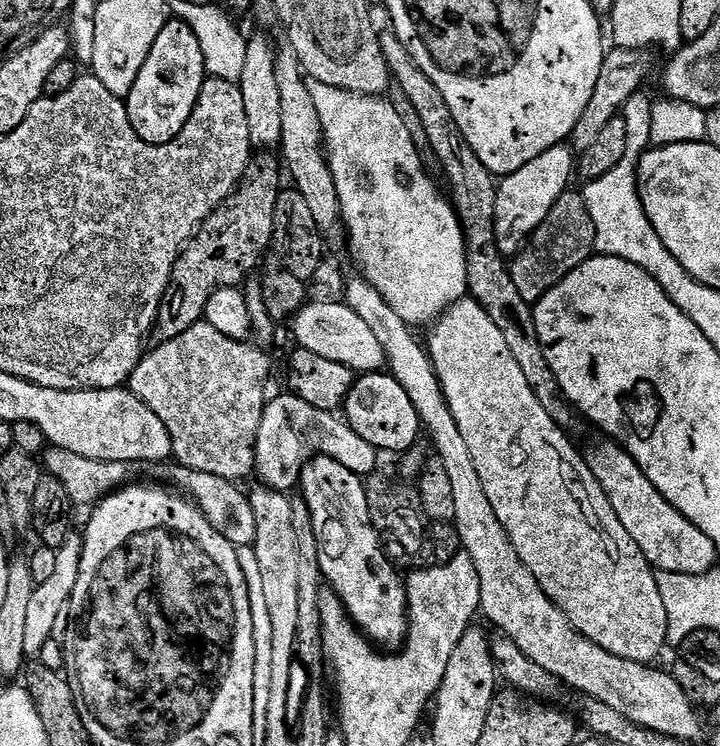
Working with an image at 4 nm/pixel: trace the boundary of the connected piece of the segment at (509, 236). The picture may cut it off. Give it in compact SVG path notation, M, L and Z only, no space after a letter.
M567 143L555 144L546 154L538 154L531 162L526 162L522 170L503 177L496 189L496 209L494 210L494 230L498 250L505 258L511 258L528 243L528 239L542 226L542 218L550 214L550 206L558 202L563 192L569 191L573 176L574 152Z

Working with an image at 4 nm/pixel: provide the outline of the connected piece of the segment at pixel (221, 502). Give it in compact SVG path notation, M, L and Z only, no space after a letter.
M175 462L161 463L158 471L160 471L161 478L165 480L161 481L191 500L197 508L202 510L207 521L232 545L251 547L255 543L257 526L254 510L250 506L249 495L246 492L243 493L235 481L220 478L216 474L203 473L202 470L190 470Z

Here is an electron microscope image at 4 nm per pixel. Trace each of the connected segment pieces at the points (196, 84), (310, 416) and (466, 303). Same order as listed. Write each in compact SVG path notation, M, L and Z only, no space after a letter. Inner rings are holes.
M169 19L162 34L154 41L146 66L138 70L138 79L126 97L128 117L138 134L148 144L169 144L186 126L200 92L204 89L206 73L202 46L186 21Z
M291 394L276 396L264 405L262 422L256 435L255 475L261 476L263 483L277 492L291 493L299 485L300 472L308 460L318 456L329 456L334 462L342 462L346 470L355 476L367 478L377 471L376 463L382 459L381 453L366 438L354 434L347 420L339 415L318 410L310 402Z
M471 298L458 300L447 305L441 311L439 320L431 325L429 332L432 333L429 334L428 340L426 339L426 351L432 360L436 376L440 379L444 397L450 406L450 414L454 414L454 422L458 422L458 431L462 433L462 439L466 441L466 447L474 457L474 467L478 469L478 478L482 478L482 486L486 489L486 498L490 498L490 506L494 506L494 514L498 514L498 522L502 522L510 542L514 542L514 550L518 550L518 558L522 558L522 562L526 562L526 570L530 570L530 574L534 574L534 578L538 578L538 586L542 586L542 590L555 602L558 610L562 610L562 614L566 614L568 621L583 636L590 638L590 642L594 642L598 646L602 646L602 650L610 650L610 654L618 654L618 658L626 658L630 662L651 665L653 662L659 661L656 659L659 658L660 651L668 644L668 627L666 626L666 606L662 602L662 594L658 594L656 572L642 554L642 550L638 550L638 542L634 542L634 538L630 538L626 526L622 526L622 522L615 520L614 506L610 506L602 486L594 478L592 471L588 469L581 449L579 447L576 449L572 445L572 440L568 437L569 433L565 429L559 428L554 422L554 418L550 418L550 414L546 414L542 402L538 402L534 390L530 390L530 382L526 382L526 377L523 376L522 370L514 358L514 353L508 349L503 335L498 331L498 326L494 326L490 314L486 314L484 307L476 300ZM600 516L611 522L612 536L608 536L607 530L600 525Z

